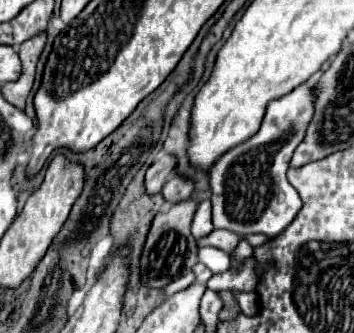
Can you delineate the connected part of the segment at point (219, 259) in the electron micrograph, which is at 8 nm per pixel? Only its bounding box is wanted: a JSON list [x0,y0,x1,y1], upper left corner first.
[198,246,230,274]

